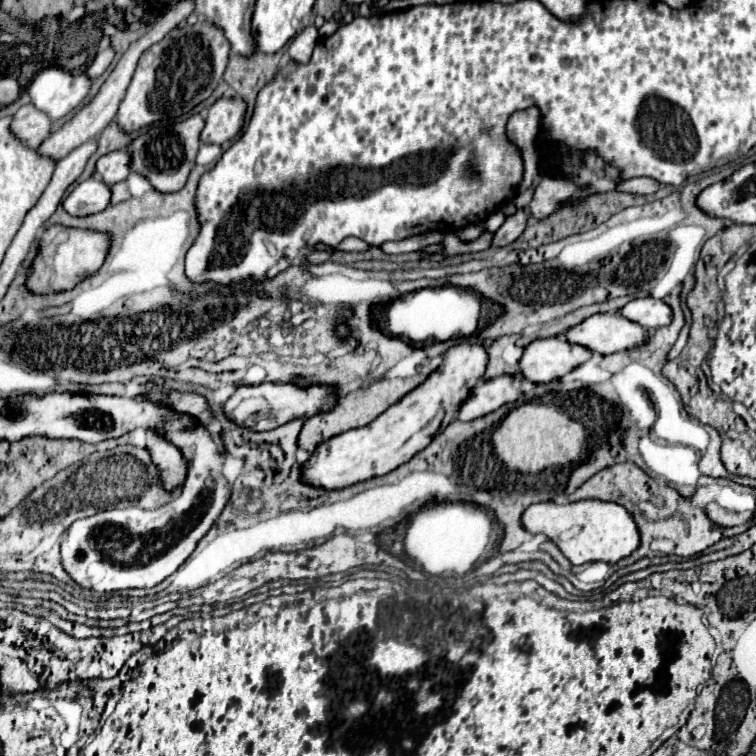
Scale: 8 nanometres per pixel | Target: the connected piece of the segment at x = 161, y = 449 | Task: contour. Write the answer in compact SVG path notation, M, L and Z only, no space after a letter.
M148 432L148 448L150 448L152 460L160 468L162 484L166 488L180 488L186 474L186 462L180 450L168 444L162 436L156 436L154 432Z

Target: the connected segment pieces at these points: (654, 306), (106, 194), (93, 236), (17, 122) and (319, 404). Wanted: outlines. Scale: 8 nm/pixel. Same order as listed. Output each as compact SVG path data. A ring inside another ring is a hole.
M638 298L628 302L620 314L632 322L638 322L642 328L656 330L672 322L672 308L656 298Z
M98 176L80 182L72 194L64 200L64 210L72 216L90 216L102 212L112 198L110 186L106 186Z
M50 226L42 232L42 242L38 256L34 260L34 270L28 280L28 288L40 294L60 292L74 288L80 280L94 274L106 256L108 250L108 238L102 232L88 232L88 230L76 230L66 226Z
M34 104L22 106L10 124L10 132L28 148L38 148L42 140L50 134L50 120L44 112L36 110Z
M258 384L258 386L238 386L234 390L234 394L226 400L226 404L222 406L224 414L228 420L240 424L240 426L248 426L250 430L272 430L278 428L294 418L308 418L320 410L328 410L332 408L332 404L336 404L338 392L328 388L328 386L310 386L310 388L298 388L294 384ZM250 402L250 410L248 412L238 412L238 408L242 404Z

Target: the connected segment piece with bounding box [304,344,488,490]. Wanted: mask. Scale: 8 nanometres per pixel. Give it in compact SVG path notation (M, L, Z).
M482 344L452 346L444 352L440 368L432 372L424 384L414 388L400 402L392 404L392 408L380 414L372 424L344 432L320 444L316 456L304 464L304 482L326 490L338 490L374 476L384 476L400 464L406 464L456 418L472 388L482 380L486 362L488 352Z

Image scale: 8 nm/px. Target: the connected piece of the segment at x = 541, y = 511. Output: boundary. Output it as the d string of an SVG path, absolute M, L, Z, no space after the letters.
M580 500L564 506L558 506L554 502L532 504L524 512L522 524L532 534L538 532L546 534L572 564L588 564L588 562L614 564L640 548L640 530L632 514L624 506L614 502Z

